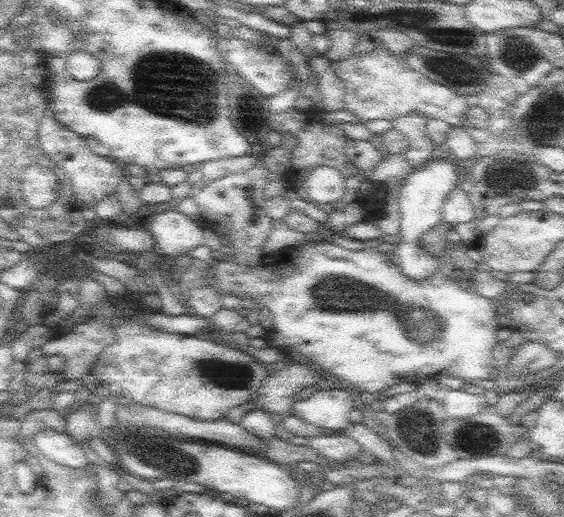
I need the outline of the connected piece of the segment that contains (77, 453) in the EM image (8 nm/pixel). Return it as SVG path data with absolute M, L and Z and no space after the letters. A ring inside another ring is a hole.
M46 428L33 439L35 451L47 457L54 467L85 468L89 464L84 448L72 438L72 433Z

